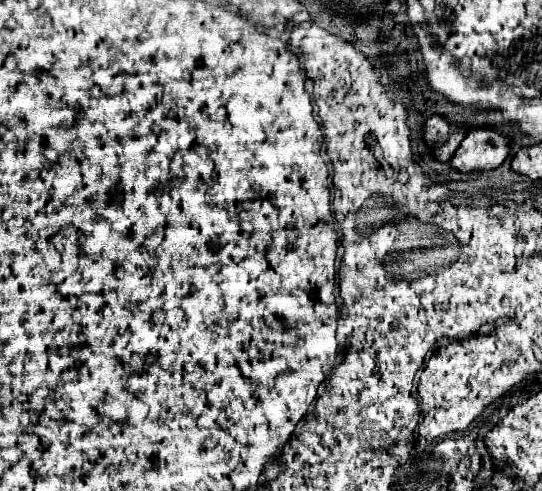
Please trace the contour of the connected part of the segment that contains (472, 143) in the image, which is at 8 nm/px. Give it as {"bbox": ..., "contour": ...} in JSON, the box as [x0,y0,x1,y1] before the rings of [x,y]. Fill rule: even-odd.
{"bbox":[449,127,511,173],"contour":[[[491,127],[471,129],[449,165],[467,173],[477,169],[495,169],[507,159],[511,143],[511,137],[501,135]]]}

